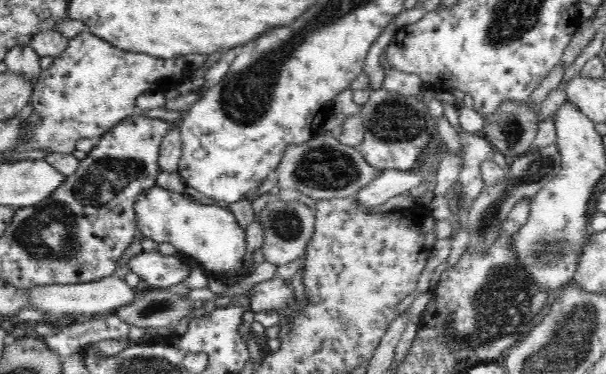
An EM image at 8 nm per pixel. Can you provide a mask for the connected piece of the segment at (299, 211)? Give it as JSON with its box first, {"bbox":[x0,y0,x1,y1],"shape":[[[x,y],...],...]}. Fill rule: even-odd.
{"bbox":[255,197,315,266],"shape":[[[272,197],[267,205],[255,215],[255,219],[262,224],[265,233],[265,243],[262,245],[262,253],[266,261],[275,266],[290,263],[306,253],[306,247],[310,244],[313,237],[315,210],[302,205],[297,201],[284,203]]]}

